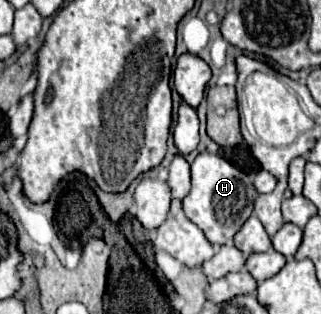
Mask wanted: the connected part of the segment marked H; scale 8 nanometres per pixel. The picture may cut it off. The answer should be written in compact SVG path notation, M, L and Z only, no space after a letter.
M204 151L192 163L192 189L182 199L182 209L186 217L204 231L204 237L212 245L226 245L252 215L256 195L258 193L246 173L230 165L220 155Z

